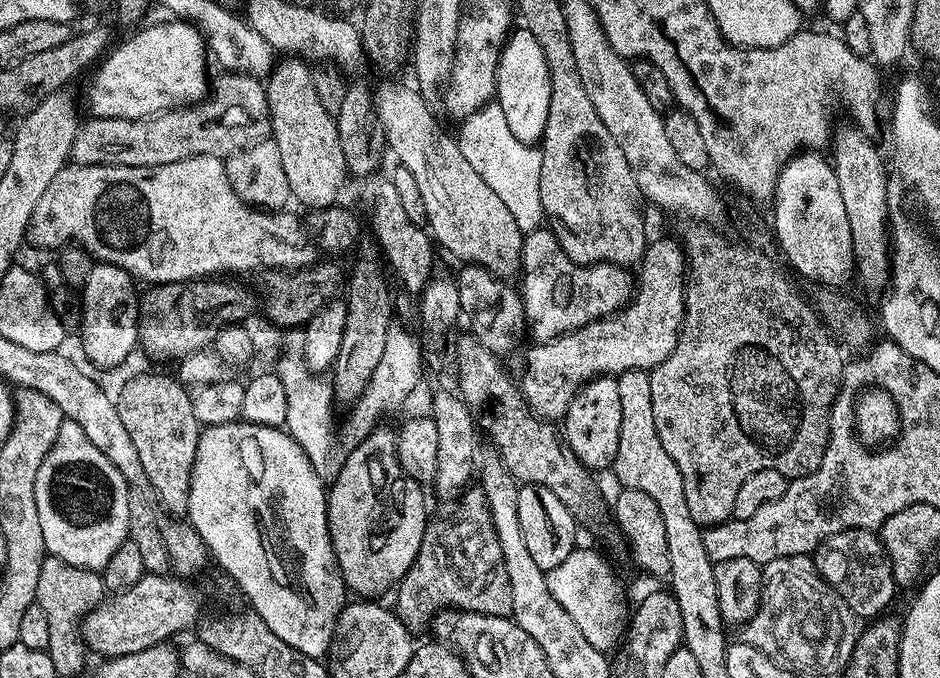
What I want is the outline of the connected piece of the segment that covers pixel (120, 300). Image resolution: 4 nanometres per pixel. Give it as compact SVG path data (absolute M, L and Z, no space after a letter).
M103 262L93 263L89 277L82 285L84 291L84 333L80 340L92 364L100 368L114 368L122 363L140 339L140 306L137 281L125 268Z

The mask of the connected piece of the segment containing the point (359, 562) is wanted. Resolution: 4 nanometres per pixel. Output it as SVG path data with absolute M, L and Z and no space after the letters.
M358 444L351 449L339 465L326 492L328 501L328 533L332 548L336 551L336 564L344 577L345 585L356 592L384 592L391 584L400 584L404 575L412 571L412 563L422 546L424 537L424 496L421 485L414 480L400 480L404 467L400 464L384 464L380 452L376 456L364 456L364 448Z

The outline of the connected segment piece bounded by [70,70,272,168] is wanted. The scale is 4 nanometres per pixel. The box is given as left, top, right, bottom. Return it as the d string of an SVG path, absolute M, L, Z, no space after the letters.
M231 70L216 81L211 81L210 91L206 98L201 98L187 106L169 108L157 116L147 116L141 120L126 120L124 118L110 118L106 120L93 119L80 133L75 133L71 141L71 159L77 164L86 166L166 166L170 162L182 162L191 156L218 156L227 158L235 152L244 152L253 148L261 140L267 140L272 135L270 110L268 109L268 93L265 85L255 76L246 72Z

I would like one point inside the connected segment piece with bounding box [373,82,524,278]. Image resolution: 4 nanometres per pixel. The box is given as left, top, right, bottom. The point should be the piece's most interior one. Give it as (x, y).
(464, 216)

